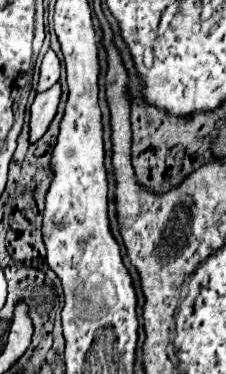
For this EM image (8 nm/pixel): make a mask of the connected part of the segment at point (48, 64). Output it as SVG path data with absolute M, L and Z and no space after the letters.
M48 49L48 53L42 59L42 65L40 65L38 93L40 91L46 91L48 87L52 87L52 83L56 83L60 79L60 71L62 71L62 65L60 65L58 55L52 49Z

